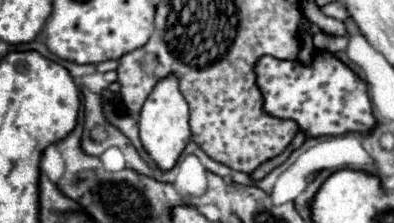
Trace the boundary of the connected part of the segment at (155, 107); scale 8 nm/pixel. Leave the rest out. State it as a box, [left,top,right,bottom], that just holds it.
[138,76,190,170]

